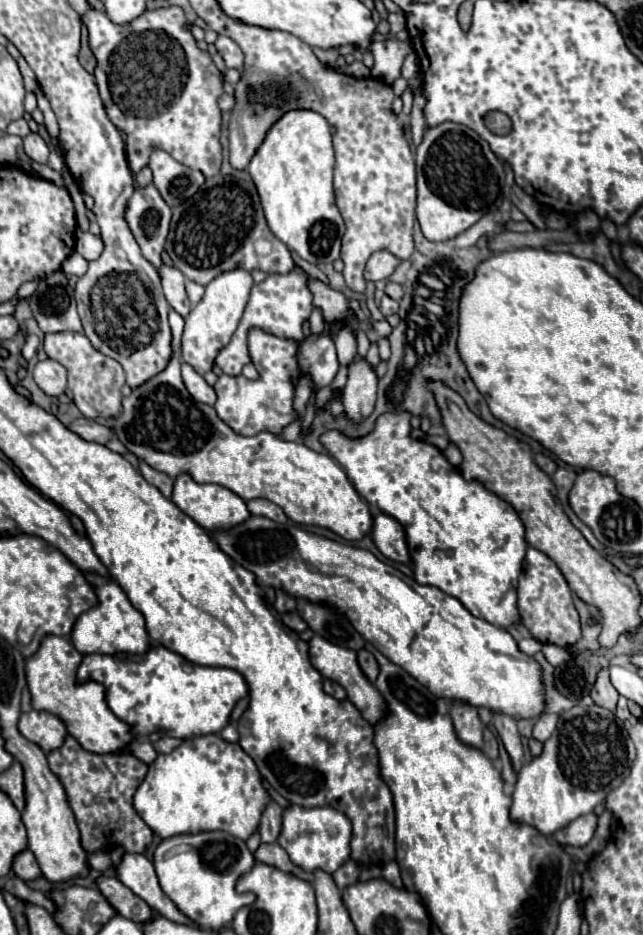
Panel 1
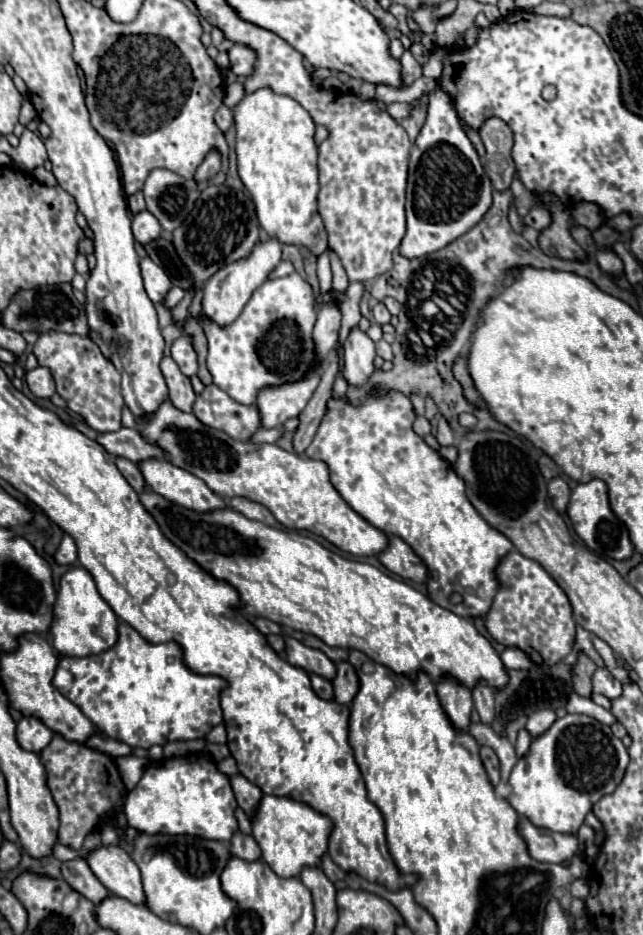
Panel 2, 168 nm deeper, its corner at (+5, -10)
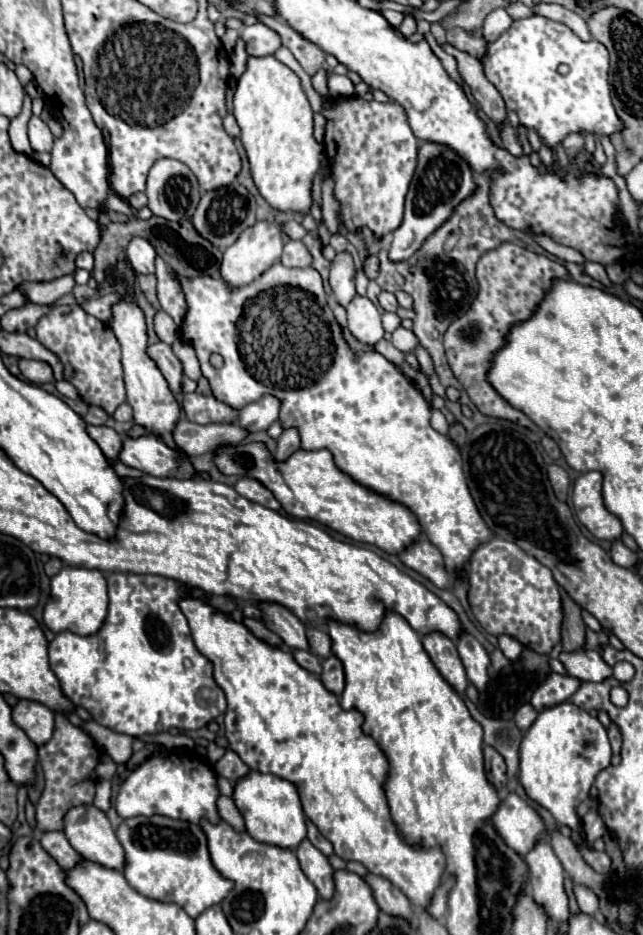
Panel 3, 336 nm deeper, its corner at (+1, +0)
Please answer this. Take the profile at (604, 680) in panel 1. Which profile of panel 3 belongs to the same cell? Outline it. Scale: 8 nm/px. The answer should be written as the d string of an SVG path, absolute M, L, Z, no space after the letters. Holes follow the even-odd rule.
M561 589L563 597L563 625L561 625L561 645L565 651L573 651L583 647L585 643L585 623L581 619L581 607L565 595Z

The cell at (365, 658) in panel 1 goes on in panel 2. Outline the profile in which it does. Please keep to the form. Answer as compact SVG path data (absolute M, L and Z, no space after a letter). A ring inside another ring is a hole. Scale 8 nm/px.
M343 661L337 665L337 677L333 681L335 687L335 701L343 705L351 705L357 691L359 691L359 679L357 671L349 661Z

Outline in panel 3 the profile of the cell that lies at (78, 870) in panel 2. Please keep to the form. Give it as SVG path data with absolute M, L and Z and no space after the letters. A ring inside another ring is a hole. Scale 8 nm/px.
M45 831L41 835L41 847L63 867L63 869L71 869L81 855L69 845L69 841L65 839L65 835L61 831Z

